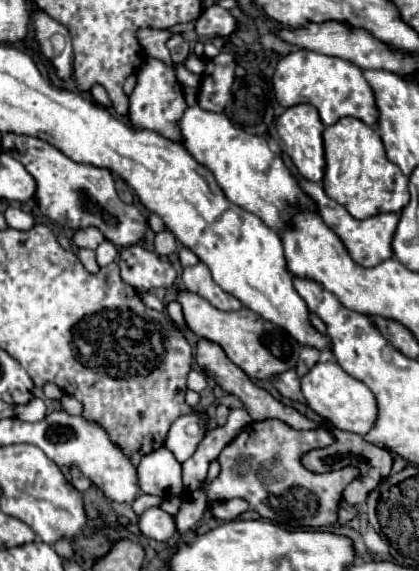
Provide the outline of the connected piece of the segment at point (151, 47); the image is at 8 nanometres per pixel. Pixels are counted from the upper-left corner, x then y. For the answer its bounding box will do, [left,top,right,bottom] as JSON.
[139,23,195,65]

